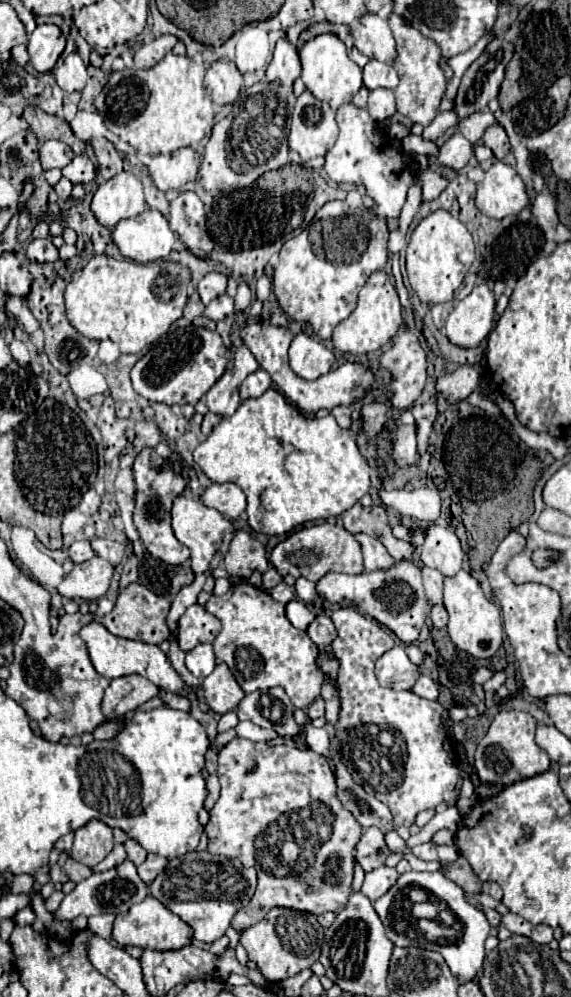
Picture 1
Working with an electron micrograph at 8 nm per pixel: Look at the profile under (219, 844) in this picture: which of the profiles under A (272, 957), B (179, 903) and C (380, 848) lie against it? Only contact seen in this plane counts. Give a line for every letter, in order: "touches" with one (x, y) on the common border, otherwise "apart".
A: touches (281, 907)
B: touches (244, 868)
C: touches (357, 844)

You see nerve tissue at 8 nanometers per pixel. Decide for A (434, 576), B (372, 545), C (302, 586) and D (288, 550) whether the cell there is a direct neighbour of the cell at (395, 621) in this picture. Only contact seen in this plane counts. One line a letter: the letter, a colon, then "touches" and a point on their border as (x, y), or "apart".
A: touches (424, 588)
B: touches (380, 568)
C: touches (317, 591)
D: touches (339, 572)

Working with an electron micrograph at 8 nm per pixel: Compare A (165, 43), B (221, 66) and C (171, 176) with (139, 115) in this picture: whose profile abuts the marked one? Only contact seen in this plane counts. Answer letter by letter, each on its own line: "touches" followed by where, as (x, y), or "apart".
A: touches (160, 59)
B: touches (204, 87)
C: touches (170, 153)

